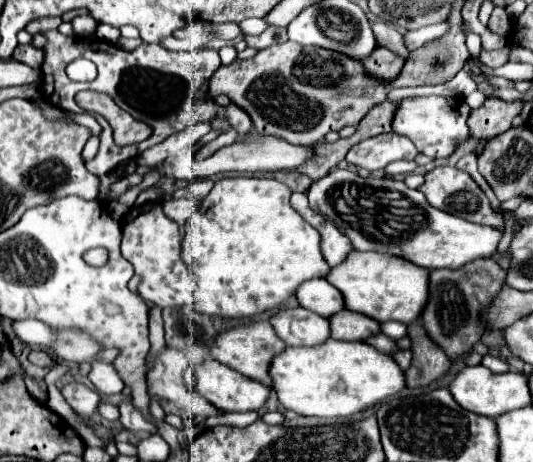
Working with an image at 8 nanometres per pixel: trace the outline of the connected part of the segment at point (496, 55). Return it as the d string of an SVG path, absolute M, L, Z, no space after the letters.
M503 38L499 42L497 48L489 48L492 51L486 51L483 46L482 40L482 51L479 54L479 60L490 68L498 68L508 62L509 49L506 47L506 38Z

